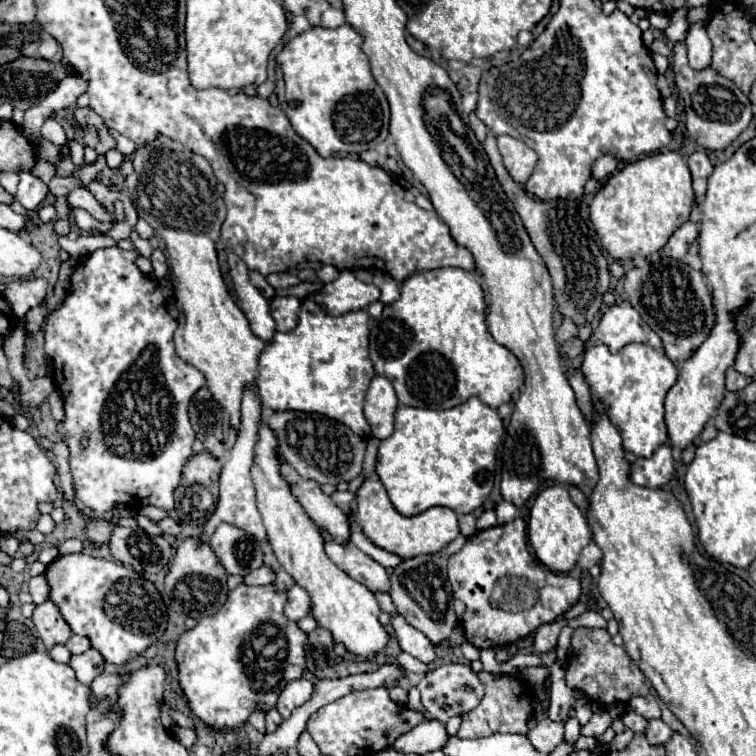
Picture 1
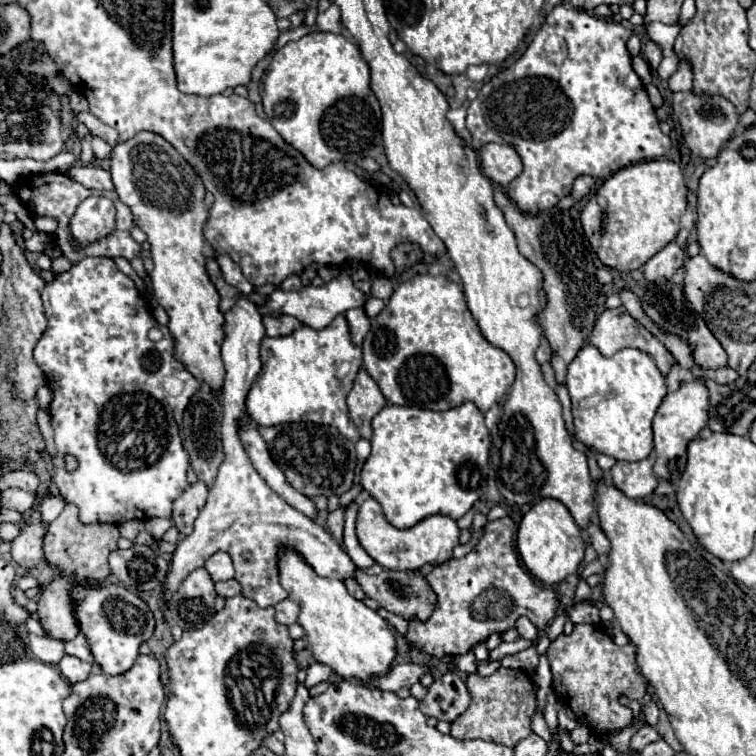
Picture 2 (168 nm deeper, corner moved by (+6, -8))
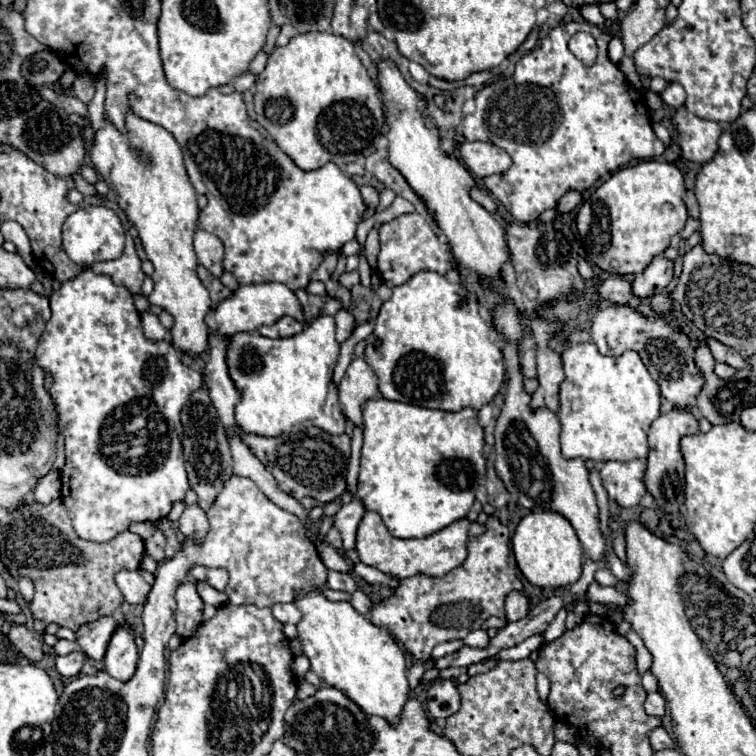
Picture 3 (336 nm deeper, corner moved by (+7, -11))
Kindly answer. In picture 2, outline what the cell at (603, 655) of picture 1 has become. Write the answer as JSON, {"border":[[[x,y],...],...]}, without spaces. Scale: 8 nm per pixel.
{"border":[[[575,625],[571,635],[561,633],[547,649],[547,659],[551,663],[553,673],[553,691],[555,695],[569,705],[569,709],[575,713],[577,721],[585,725],[593,735],[605,735],[615,729],[623,729],[633,723],[633,711],[617,701],[617,695],[627,695],[629,699],[639,701],[645,695],[645,679],[637,667],[635,661],[635,645],[629,643],[625,647],[619,647],[613,643],[609,633],[601,625]]]}

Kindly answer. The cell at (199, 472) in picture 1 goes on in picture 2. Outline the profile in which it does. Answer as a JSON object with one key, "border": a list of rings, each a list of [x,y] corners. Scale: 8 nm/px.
{"border":[[[197,481],[195,485],[189,485],[185,493],[173,503],[173,521],[183,535],[189,535],[193,531],[193,521],[197,513],[203,509],[205,501],[207,501],[207,487],[205,483]]]}

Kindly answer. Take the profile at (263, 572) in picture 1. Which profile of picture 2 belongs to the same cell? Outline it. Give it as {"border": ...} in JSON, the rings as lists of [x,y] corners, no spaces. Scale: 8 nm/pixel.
{"border":[[[229,579],[229,581],[219,581],[219,583],[215,583],[215,591],[217,591],[217,595],[221,595],[221,597],[235,597],[235,595],[239,595],[241,593],[241,585],[235,581],[235,579]]]}

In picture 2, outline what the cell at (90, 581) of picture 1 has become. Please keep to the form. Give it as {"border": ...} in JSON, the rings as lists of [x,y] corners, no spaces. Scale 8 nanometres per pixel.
{"border":[[[75,585],[71,591],[75,603],[75,617],[85,633],[95,661],[107,675],[121,675],[133,667],[139,645],[149,641],[155,629],[155,619],[151,609],[143,599],[139,599],[133,591],[125,589],[123,585]]]}

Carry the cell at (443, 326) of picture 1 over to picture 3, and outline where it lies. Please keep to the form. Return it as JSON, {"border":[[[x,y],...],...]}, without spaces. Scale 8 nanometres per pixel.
{"border":[[[422,270],[406,284],[396,286],[392,296],[382,304],[374,332],[366,340],[366,362],[380,378],[378,388],[386,400],[404,404],[456,412],[462,408],[480,410],[490,404],[504,382],[504,356],[492,340],[492,328],[478,314],[478,300],[460,284],[448,282],[444,276]]]}

